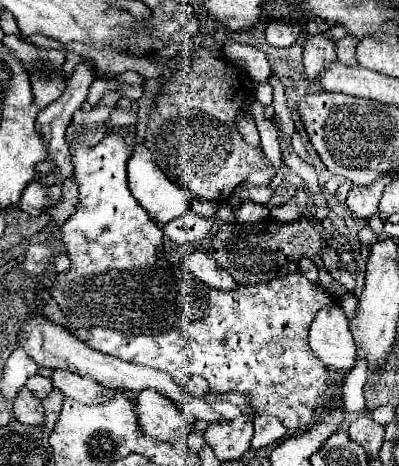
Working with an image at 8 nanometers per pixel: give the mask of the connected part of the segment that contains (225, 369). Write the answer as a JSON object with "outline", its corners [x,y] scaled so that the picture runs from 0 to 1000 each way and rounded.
{"outline":[[[273,285],[238,315],[183,311],[178,328],[183,376],[198,397],[193,453],[158,483],[158,526],[178,556],[178,577],[143,586],[128,616],[128,637],[168,680],[168,706],[228,749],[414,796],[449,826],[484,805],[504,805],[534,843],[624,839],[634,848],[634,886],[689,891],[724,925],[774,921],[799,903],[830,818],[822,794],[772,742],[774,697],[789,672],[840,642],[759,586],[694,594],[669,612],[599,612],[579,629],[509,612],[469,577],[464,539],[419,517],[398,483],[328,423],[318,401],[328,315],[303,294]]]}

